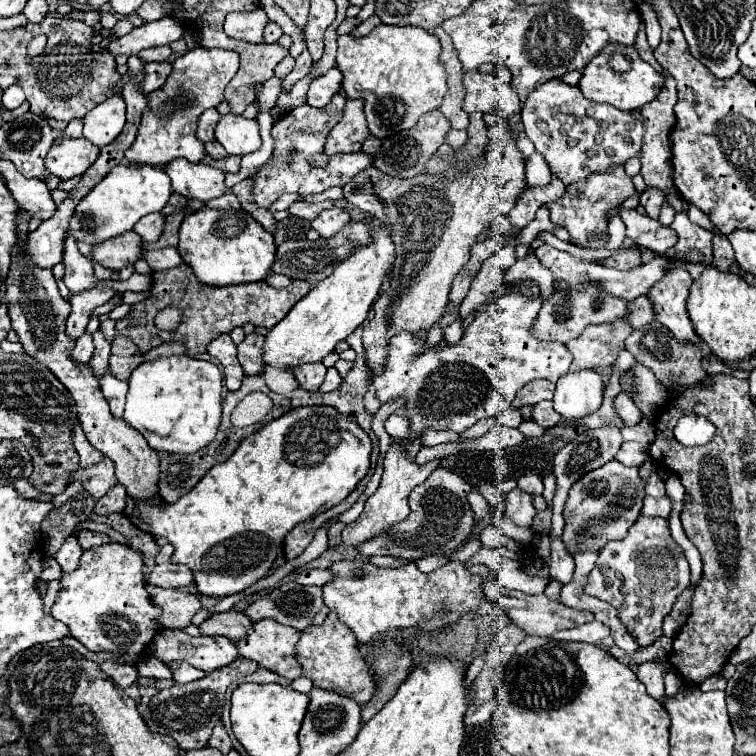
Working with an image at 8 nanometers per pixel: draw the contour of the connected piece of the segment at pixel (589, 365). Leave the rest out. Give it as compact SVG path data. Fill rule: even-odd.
M616 319L612 323L588 325L576 339L566 343L574 361L570 371L608 367L616 361L620 349L624 349L624 339L632 333L628 323Z

